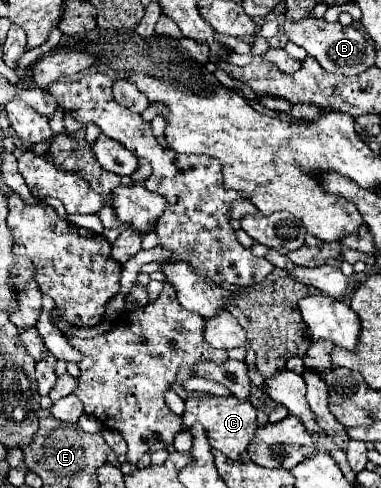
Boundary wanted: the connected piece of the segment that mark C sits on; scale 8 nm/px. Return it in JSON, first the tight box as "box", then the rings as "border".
{"box":[175,394,257,462],"border":[[[195,394],[185,402],[185,412],[183,412],[183,430],[175,434],[175,450],[177,452],[189,452],[193,446],[193,434],[191,434],[191,426],[193,424],[201,424],[207,432],[209,444],[223,452],[231,462],[241,462],[241,454],[249,448],[249,444],[255,438],[255,430],[257,430],[257,410],[253,408],[251,402],[243,402],[235,396],[229,398],[221,398],[221,396],[211,396],[211,394]]]}

